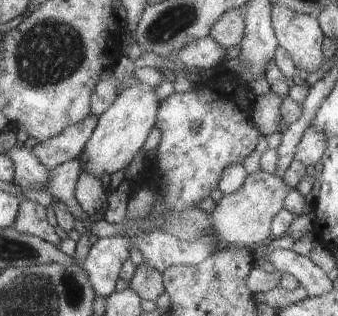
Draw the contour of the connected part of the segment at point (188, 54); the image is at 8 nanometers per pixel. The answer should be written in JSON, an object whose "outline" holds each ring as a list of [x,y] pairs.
{"outline":[[[208,35],[187,43],[183,48],[176,50],[173,57],[180,59],[187,66],[212,68],[222,60],[224,61],[226,48],[223,48],[212,36]]]}

